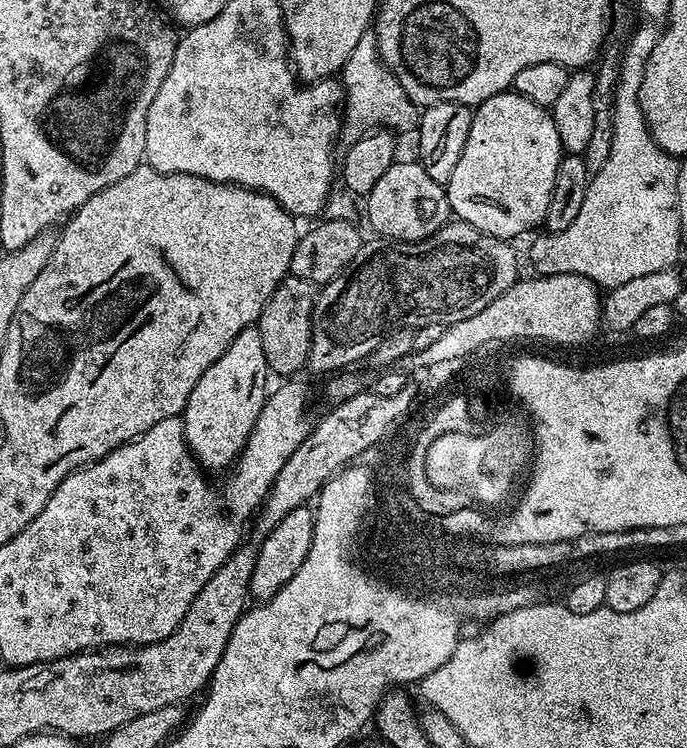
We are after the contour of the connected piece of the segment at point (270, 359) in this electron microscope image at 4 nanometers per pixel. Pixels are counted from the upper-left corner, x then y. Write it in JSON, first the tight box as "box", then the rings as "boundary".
{"box":[258,275,317,378],"boundary":[[[287,275],[284,281],[270,294],[266,306],[262,310],[258,321],[260,337],[262,338],[262,354],[266,354],[269,373],[280,375],[280,378],[292,378],[297,375],[296,371],[302,369],[308,362],[308,351],[312,341],[312,311],[316,305],[317,285],[311,284],[306,278],[298,278],[294,275]]]}

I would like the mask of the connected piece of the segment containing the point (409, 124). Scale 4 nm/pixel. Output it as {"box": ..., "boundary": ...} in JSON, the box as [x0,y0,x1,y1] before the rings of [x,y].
{"box":[342,34,422,142],"boundary":[[[365,34],[354,46],[354,54],[346,58],[342,69],[342,136],[351,142],[365,136],[373,130],[387,130],[393,134],[400,132],[415,133],[420,127],[422,115],[421,105],[415,104],[402,90],[398,78],[394,78],[391,70],[384,67],[376,52],[376,41]]]}

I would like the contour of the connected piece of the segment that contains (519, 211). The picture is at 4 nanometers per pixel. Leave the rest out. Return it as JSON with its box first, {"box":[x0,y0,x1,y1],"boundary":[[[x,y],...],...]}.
{"box":[446,90,561,241],"boundary":[[[515,90],[486,98],[475,105],[466,146],[462,146],[458,166],[454,166],[454,174],[450,174],[446,185],[451,215],[499,240],[511,241],[512,236],[520,236],[531,228],[539,229],[546,218],[561,157],[558,126],[554,126],[549,109],[530,102],[530,98]]]}

